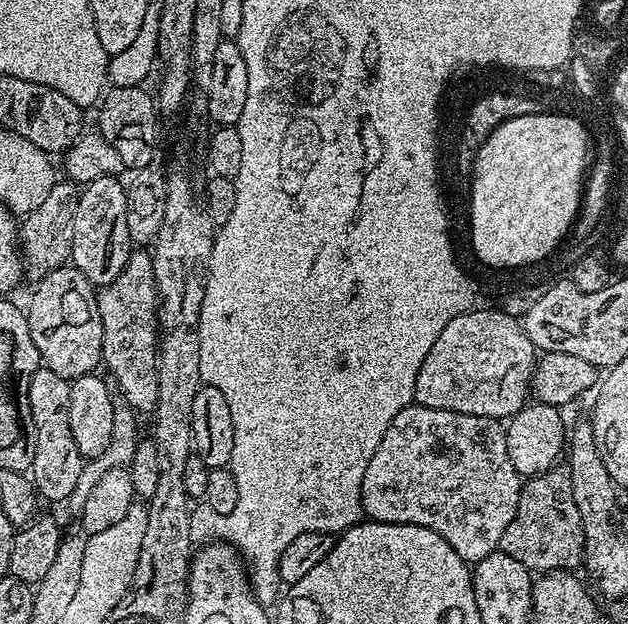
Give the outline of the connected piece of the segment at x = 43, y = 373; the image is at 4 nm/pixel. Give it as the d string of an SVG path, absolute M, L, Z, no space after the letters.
M45 365L39 366L38 372L32 377L28 385L28 401L32 413L34 426L34 460L30 466L29 474L34 480L34 487L43 500L58 503L69 500L71 493L76 489L76 481L80 481L80 473L84 460L80 449L76 449L76 440L72 437L72 420L68 417L68 401L70 400L70 380L60 377L60 373L52 373Z

